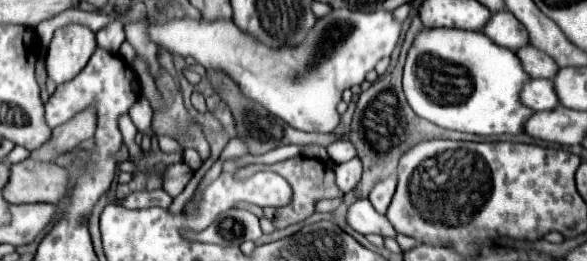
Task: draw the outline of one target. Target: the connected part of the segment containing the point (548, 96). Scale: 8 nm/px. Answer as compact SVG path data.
M529 80L527 86L523 86L523 94L519 98L523 98L523 104L531 106L535 112L553 110L559 106L551 80Z

